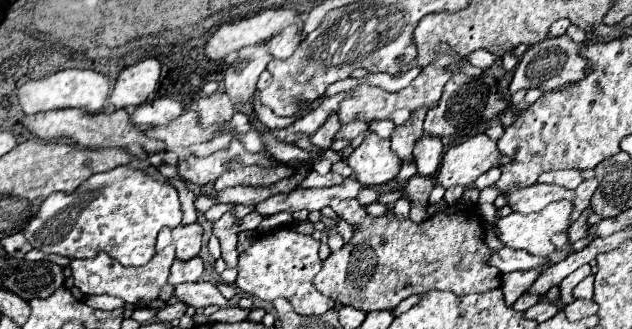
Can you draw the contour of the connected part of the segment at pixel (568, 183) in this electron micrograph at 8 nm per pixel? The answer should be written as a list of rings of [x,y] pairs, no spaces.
[[[556,170],[556,172],[544,172],[538,176],[538,182],[544,184],[558,184],[564,188],[574,190],[580,182],[582,182],[582,174],[580,170]]]

